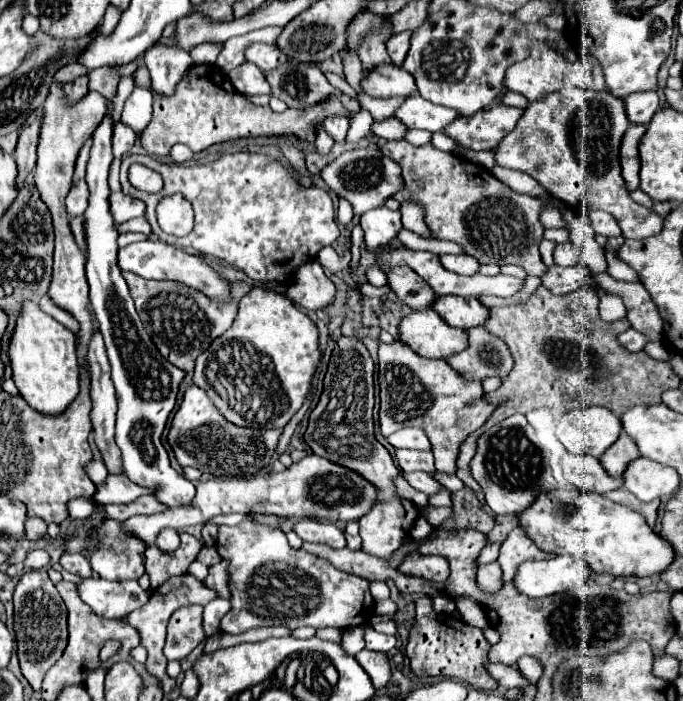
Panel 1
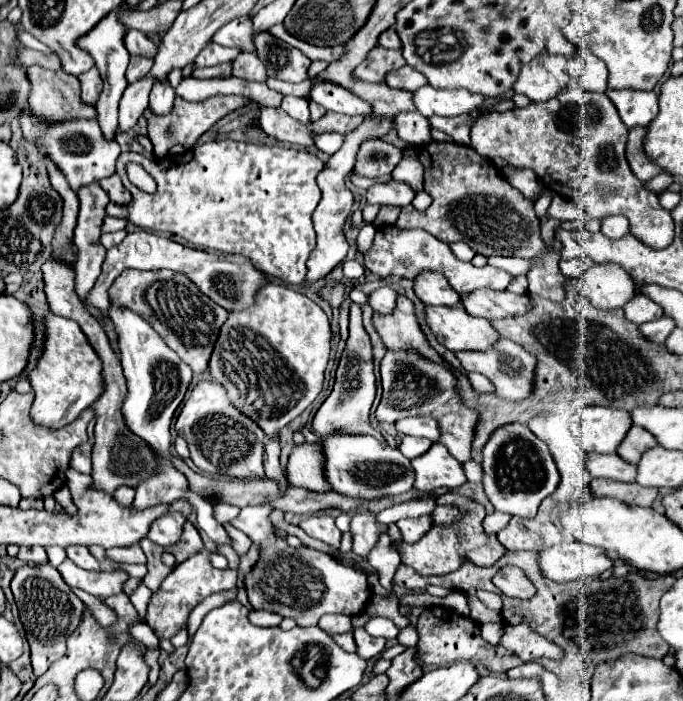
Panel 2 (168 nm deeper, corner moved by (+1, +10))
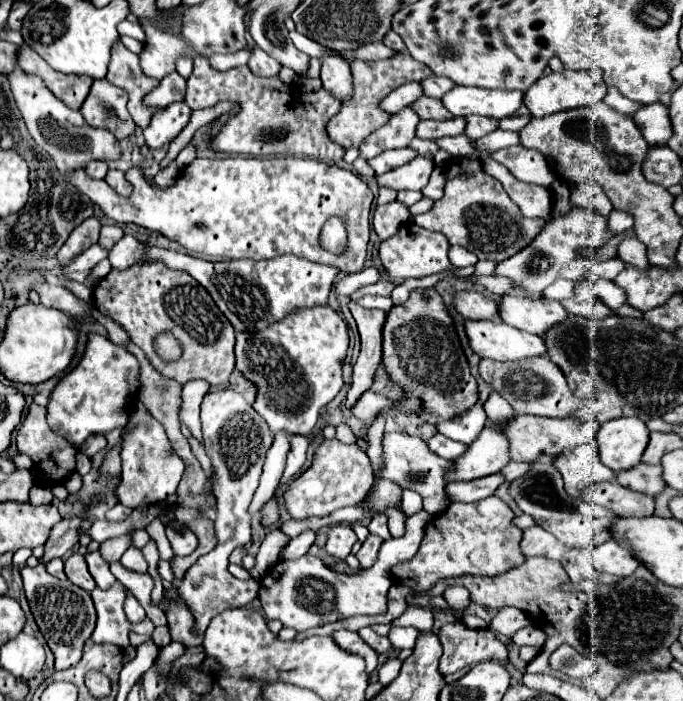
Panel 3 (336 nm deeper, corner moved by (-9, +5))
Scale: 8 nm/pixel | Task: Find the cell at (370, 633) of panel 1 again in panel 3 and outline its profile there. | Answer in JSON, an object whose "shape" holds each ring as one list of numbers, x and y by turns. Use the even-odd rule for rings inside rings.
{"shape":[[391,626,389,640,391,640,391,644,393,644,397,650,403,650,403,648,413,650,413,646,415,646,417,638,419,638,419,630,417,630,417,628,413,628,413,626,407,626,407,628]]}

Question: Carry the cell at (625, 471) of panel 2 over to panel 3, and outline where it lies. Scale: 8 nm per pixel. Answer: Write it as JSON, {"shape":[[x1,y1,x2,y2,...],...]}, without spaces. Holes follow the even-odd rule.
{"shape":[[639,464,635,466,635,470,623,470,623,474,617,474,617,482,635,492,657,496,667,488,661,474,663,474,661,466]]}

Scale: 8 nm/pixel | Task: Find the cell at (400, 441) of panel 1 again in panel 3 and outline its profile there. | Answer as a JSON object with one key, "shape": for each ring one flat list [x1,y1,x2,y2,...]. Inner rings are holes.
{"shape":[[479,400,471,410,463,412,463,414,451,418,451,420,445,420,445,422,437,424,437,430,441,434,445,434,447,438,451,438,451,440,471,444,487,424,487,414,485,414,483,404,485,402]]}

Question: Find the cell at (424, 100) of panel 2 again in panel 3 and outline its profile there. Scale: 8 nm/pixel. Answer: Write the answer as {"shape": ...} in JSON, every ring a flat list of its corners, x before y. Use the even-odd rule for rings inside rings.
{"shape":[[455,86,447,92,441,102,453,116,479,114,489,118,507,118,513,116,523,104,525,92,521,90,485,90,475,86]]}

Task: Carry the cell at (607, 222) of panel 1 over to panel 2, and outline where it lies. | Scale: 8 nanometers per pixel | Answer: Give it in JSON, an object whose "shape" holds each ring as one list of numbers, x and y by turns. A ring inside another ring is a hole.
{"shape":[[609,215,601,219,601,233,609,239,617,239,623,237,625,233,629,233,629,223,625,217,621,215]]}

